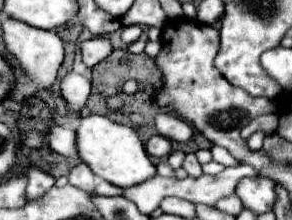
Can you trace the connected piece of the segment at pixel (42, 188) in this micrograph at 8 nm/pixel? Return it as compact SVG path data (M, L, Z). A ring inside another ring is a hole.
M36 166L28 168L28 186L26 186L28 200L42 196L42 192L46 192L46 188L52 188L52 186L54 186L54 178L48 172L42 172Z

